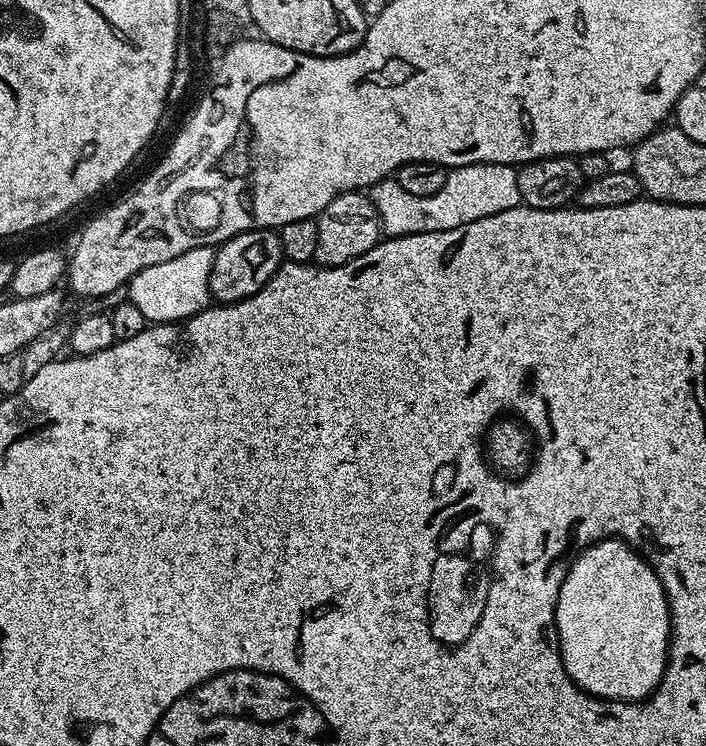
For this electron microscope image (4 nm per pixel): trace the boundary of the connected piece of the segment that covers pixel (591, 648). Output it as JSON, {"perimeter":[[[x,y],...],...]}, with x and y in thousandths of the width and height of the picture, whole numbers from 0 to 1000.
{"perimeter":[[[871,721],[848,724],[847,728],[826,736],[817,745],[822,747],[812,756],[809,752],[803,757],[799,779],[790,791],[790,807],[788,808],[788,854],[793,858],[793,881],[799,889],[805,910],[812,912],[827,928],[833,928],[850,938],[863,941],[870,938],[891,941],[915,938],[928,928],[935,917],[935,910],[941,906],[941,899],[946,891],[946,862],[952,858],[952,819],[946,815],[946,799],[941,794],[938,780],[924,757],[895,731],[884,728],[882,724]]]}

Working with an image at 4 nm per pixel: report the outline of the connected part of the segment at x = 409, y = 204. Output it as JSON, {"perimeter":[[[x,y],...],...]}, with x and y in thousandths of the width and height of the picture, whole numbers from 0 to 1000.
{"perimeter":[[[667,220],[644,227],[632,239],[620,260],[593,263],[579,260],[564,249],[558,239],[537,241],[524,253],[527,275],[538,294],[545,318],[579,316],[643,308],[677,292],[694,292],[711,282],[728,282],[738,277],[734,260],[734,229],[724,220]]]}

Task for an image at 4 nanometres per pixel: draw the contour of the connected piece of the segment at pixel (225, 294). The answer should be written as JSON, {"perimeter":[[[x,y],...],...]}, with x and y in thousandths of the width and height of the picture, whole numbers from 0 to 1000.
{"perimeter":[[[356,306],[317,323],[305,334],[302,359],[297,362],[296,394],[306,408],[330,408],[354,399],[382,378],[382,373],[402,349],[395,310],[382,306]]]}

